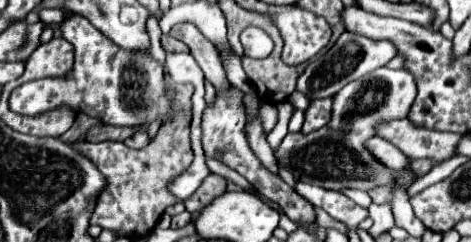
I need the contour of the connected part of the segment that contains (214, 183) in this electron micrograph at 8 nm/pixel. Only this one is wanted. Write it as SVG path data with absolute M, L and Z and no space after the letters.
M210 173L210 175L202 181L202 185L198 187L198 191L184 201L186 211L196 213L196 211L204 209L214 197L218 197L218 195L222 195L222 193L226 191L226 185L228 185L228 181L226 181L224 177Z

